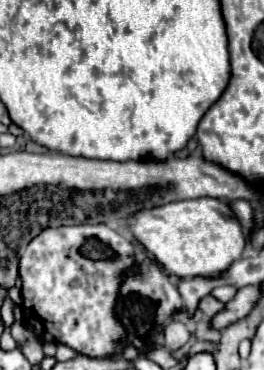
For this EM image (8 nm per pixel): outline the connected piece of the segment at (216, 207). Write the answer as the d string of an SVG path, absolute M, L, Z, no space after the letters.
M210 197L172 201L156 209L136 211L130 217L128 229L138 243L142 243L146 251L154 255L164 271L178 277L218 275L240 257L246 245L246 237L228 205Z

